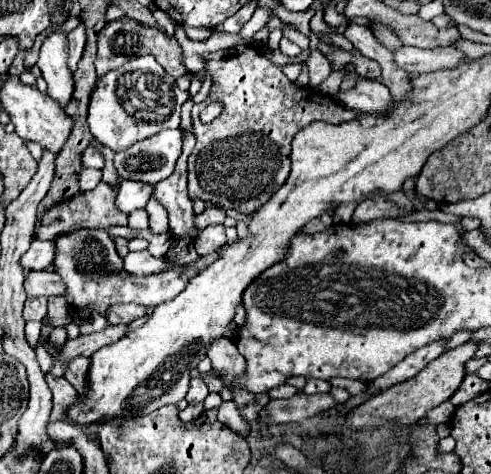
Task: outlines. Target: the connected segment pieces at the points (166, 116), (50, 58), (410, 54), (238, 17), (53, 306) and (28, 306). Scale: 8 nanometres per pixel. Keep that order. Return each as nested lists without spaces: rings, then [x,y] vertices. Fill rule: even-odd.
[[[140,56],[102,76],[92,92],[88,108],[88,126],[92,136],[114,152],[150,138],[166,128],[180,128],[180,106],[190,92],[180,90],[176,80],[152,56]]]
[[[48,34],[38,58],[42,78],[48,82],[48,96],[54,98],[62,108],[72,100],[74,72],[68,70],[68,44],[66,34]]]
[[[402,46],[400,50],[394,50],[394,62],[408,74],[416,76],[420,72],[432,72],[432,70],[442,70],[442,68],[452,68],[458,66],[460,58],[464,54],[452,46],[446,48],[432,48],[432,50],[422,50],[414,46]]]
[[[248,2],[248,4],[244,4],[244,6],[242,6],[234,16],[230,16],[224,24],[216,26],[216,32],[240,32],[242,26],[252,18],[256,6],[258,6],[256,2]]]
[[[64,296],[48,298],[48,318],[52,326],[66,326],[72,320],[72,308]]]
[[[26,298],[22,316],[26,322],[42,320],[46,316],[46,298]]]

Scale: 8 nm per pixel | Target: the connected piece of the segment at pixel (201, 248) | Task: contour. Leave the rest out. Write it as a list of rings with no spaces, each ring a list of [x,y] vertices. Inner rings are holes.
[[[212,224],[212,226],[208,226],[200,232],[200,236],[194,240],[194,248],[200,256],[204,256],[204,254],[212,254],[214,250],[218,250],[224,242],[226,242],[224,226],[222,224]]]

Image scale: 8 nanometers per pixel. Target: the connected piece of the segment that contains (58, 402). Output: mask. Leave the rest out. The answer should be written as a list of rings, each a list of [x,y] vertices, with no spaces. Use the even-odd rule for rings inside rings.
[[[46,376],[46,382],[54,396],[54,408],[52,408],[50,420],[64,420],[64,410],[68,410],[68,406],[72,406],[72,400],[78,398],[78,392],[72,384],[66,382],[66,378]]]

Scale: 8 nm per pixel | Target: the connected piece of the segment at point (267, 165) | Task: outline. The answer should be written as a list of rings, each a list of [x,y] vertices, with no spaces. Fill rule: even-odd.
[[[252,44],[238,56],[210,60],[208,72],[216,88],[192,110],[196,146],[188,158],[188,192],[190,198],[212,200],[242,214],[256,212],[286,182],[290,174],[290,144],[304,126],[316,120],[340,124],[356,116],[354,110],[340,106],[334,98],[324,98],[322,106],[314,94],[300,92],[284,76],[282,66],[270,62]],[[212,102],[222,104],[222,112],[216,120],[204,124],[200,112]]]

